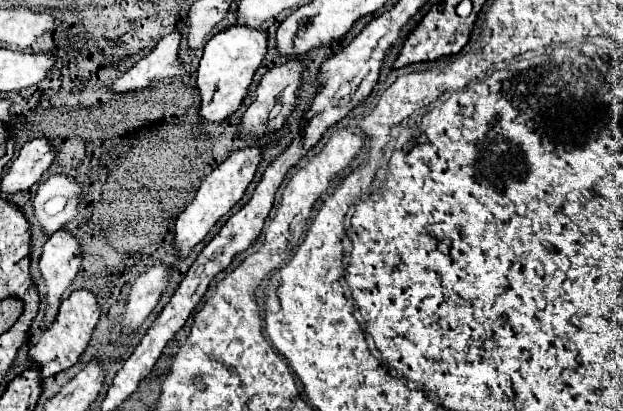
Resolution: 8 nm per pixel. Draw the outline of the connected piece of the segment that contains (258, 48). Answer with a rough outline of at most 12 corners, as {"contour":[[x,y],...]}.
{"contour":[[232,26],[198,66],[200,116],[238,110],[268,52],[268,34]]}

